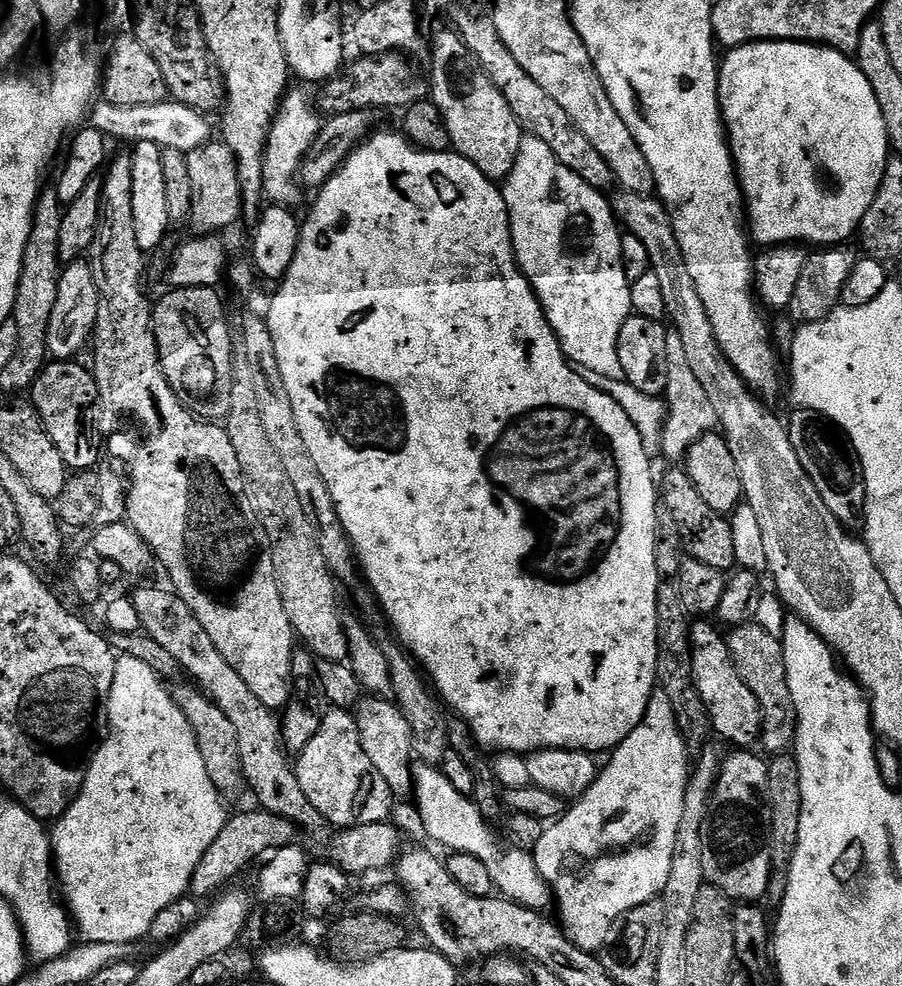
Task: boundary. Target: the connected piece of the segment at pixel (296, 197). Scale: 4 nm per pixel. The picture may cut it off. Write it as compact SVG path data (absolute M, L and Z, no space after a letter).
M293 87L281 100L280 111L268 132L268 145L264 147L264 195L273 205L290 209L295 209L296 203L300 200L300 167L310 146L314 146L322 127L321 117L313 101L311 104L307 94L302 89L295 88Z

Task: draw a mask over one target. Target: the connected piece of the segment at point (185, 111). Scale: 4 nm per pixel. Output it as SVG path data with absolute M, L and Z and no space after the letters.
M101 99L93 103L90 109L91 127L100 131L105 138L126 140L130 146L138 142L154 142L161 150L169 148L185 154L198 150L198 146L213 139L212 128L204 120L207 119L195 108L177 104L171 99L154 106L114 106Z

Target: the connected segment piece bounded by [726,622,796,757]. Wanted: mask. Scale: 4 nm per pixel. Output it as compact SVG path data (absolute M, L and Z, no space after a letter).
M755 622L733 627L727 633L726 639L730 646L730 654L734 658L734 666L738 674L742 674L742 682L746 682L746 686L754 690L754 698L758 698L761 715L758 740L761 745L764 743L763 751L769 757L787 753L796 739L796 711L786 678L782 640L768 634Z

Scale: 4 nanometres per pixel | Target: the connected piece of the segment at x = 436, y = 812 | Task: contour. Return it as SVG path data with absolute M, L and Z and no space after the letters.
M417 763L412 769L412 783L414 785L414 801L416 800L416 808L420 811L420 824L428 831L428 836L434 843L448 848L449 853L461 852L481 860L486 866L486 870L490 870L493 889L503 899L513 900L515 904L520 904L523 908L532 908L535 912L544 912L547 909L547 904L551 905L553 903L552 890L549 888L548 883L538 874L535 859L526 852L515 850L503 852L500 849L501 841L498 836L498 841L496 841L496 836L492 833L494 832L493 825L484 820L473 799L458 794L458 790L454 790L454 786L450 786L450 781L440 773L439 767Z

